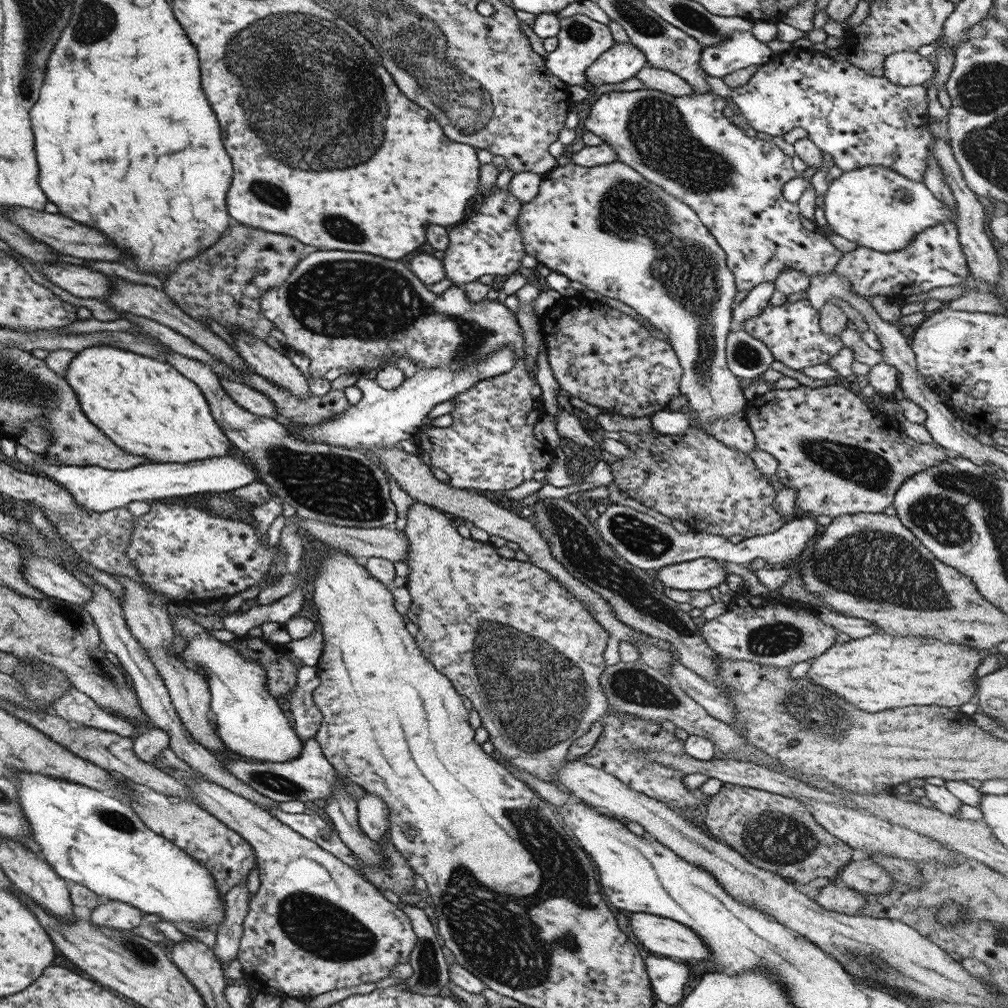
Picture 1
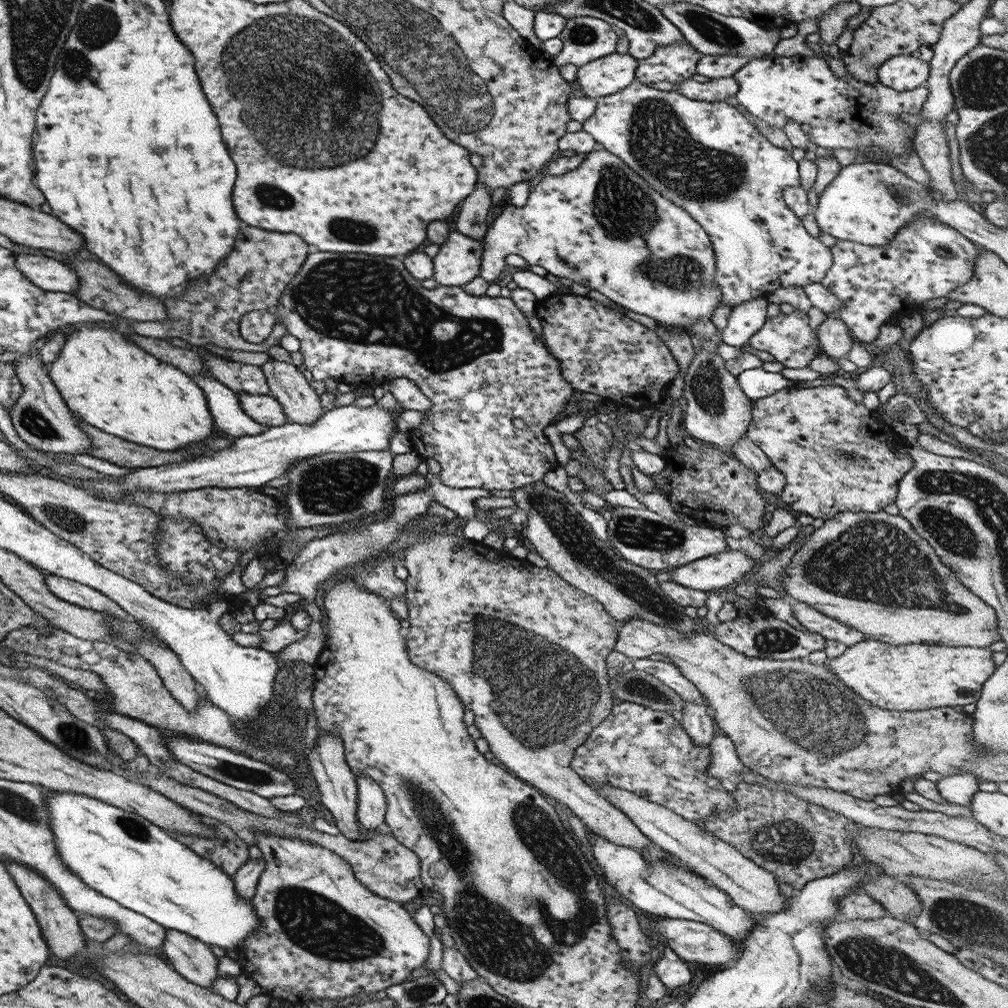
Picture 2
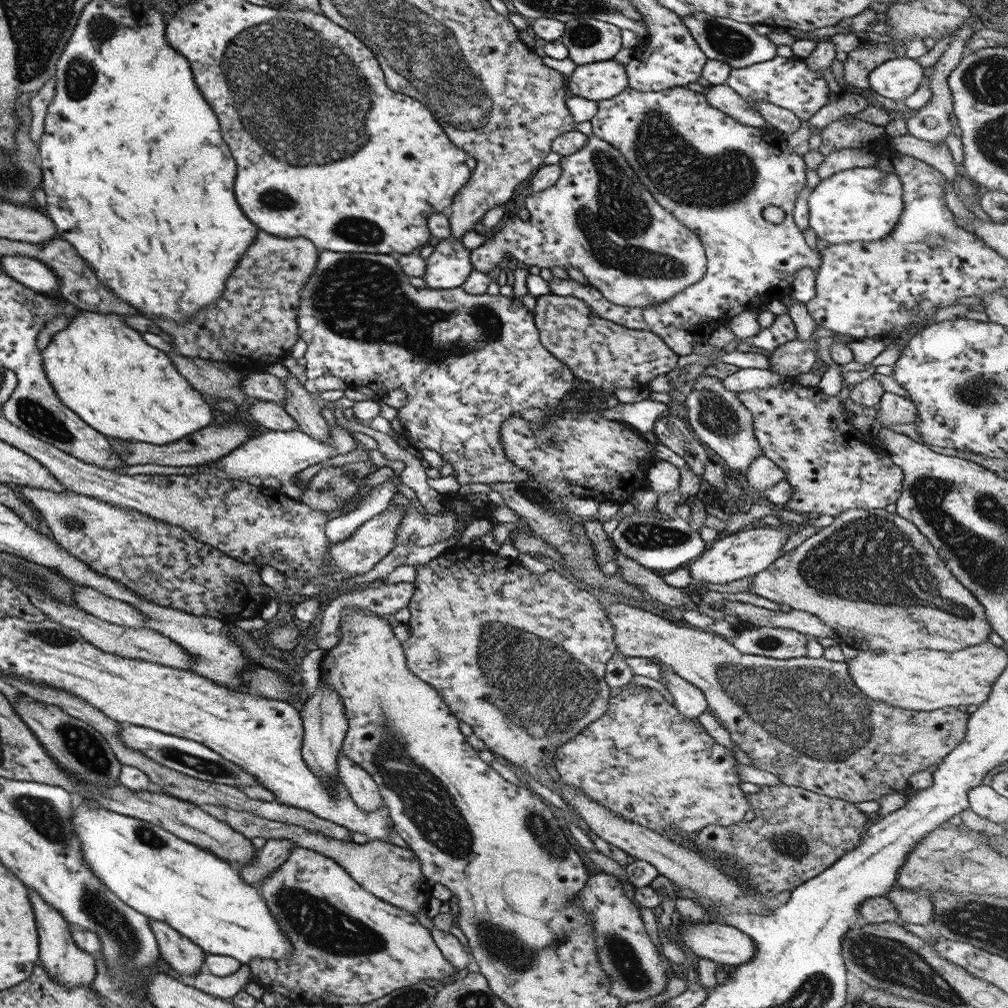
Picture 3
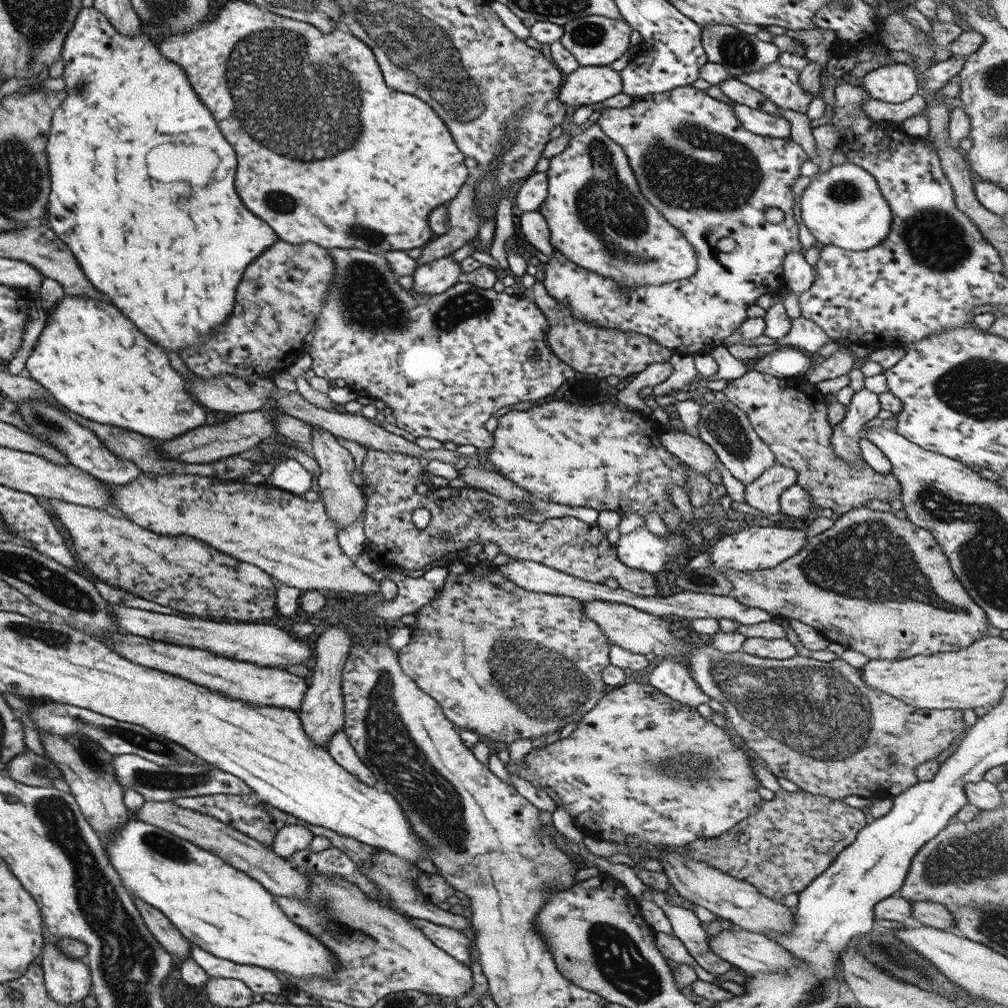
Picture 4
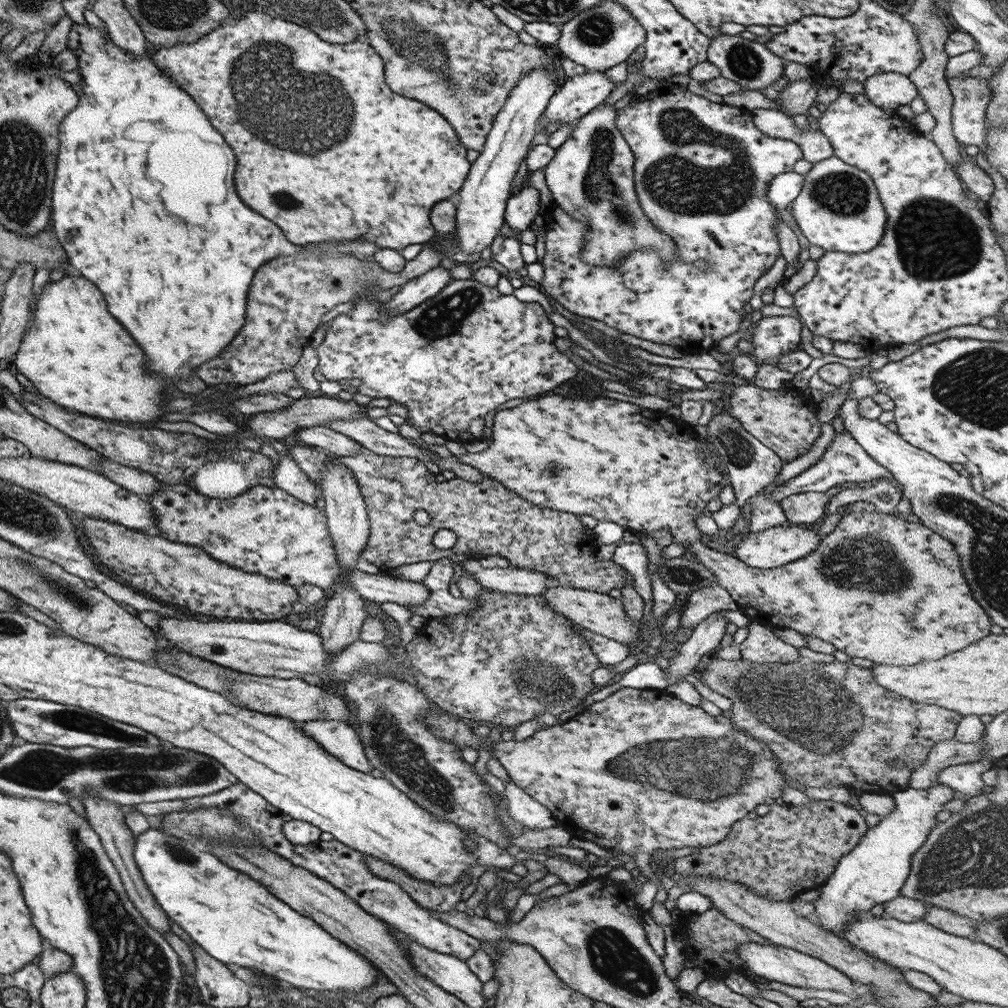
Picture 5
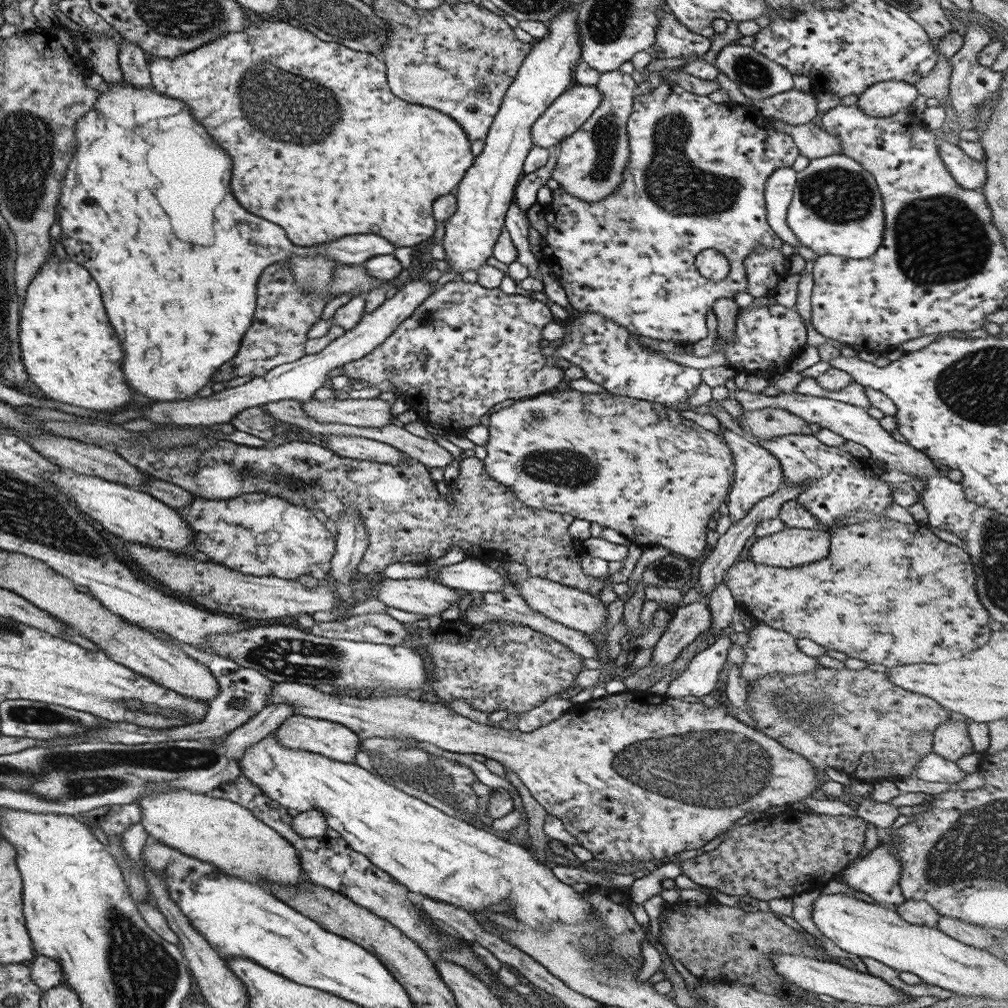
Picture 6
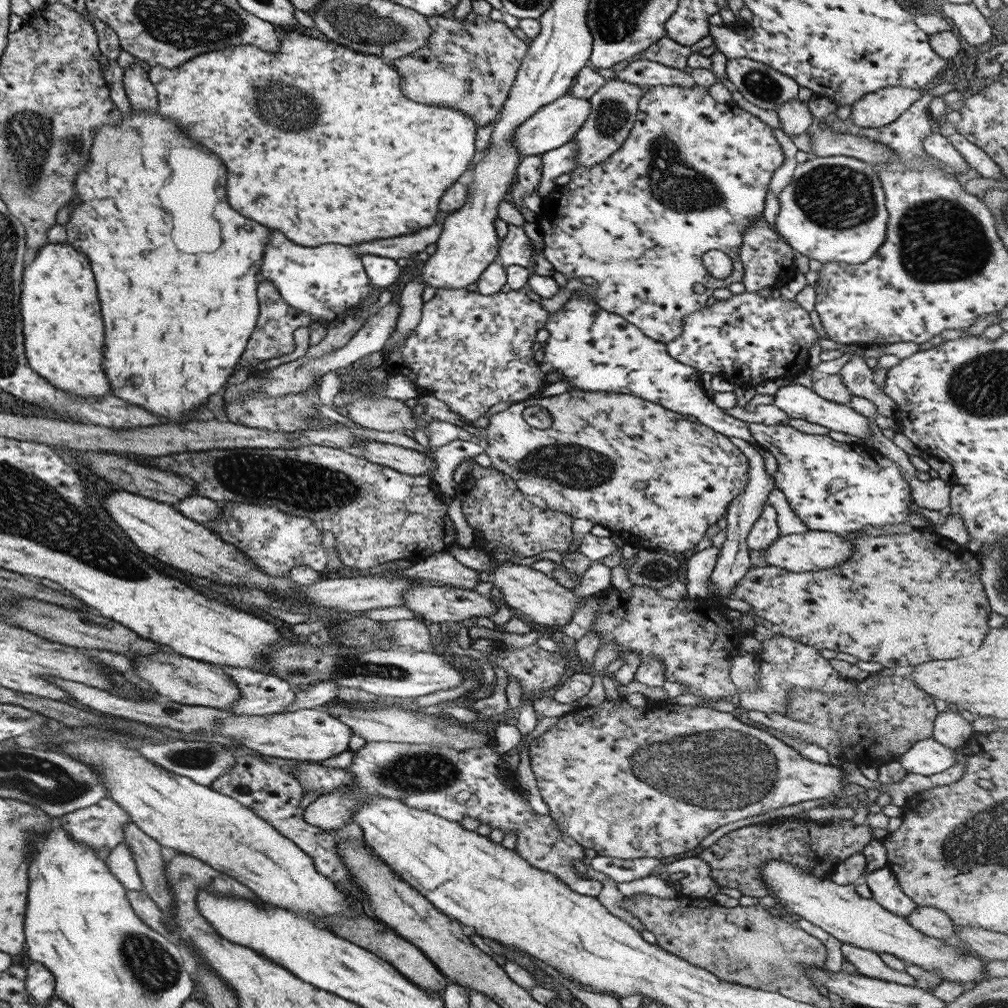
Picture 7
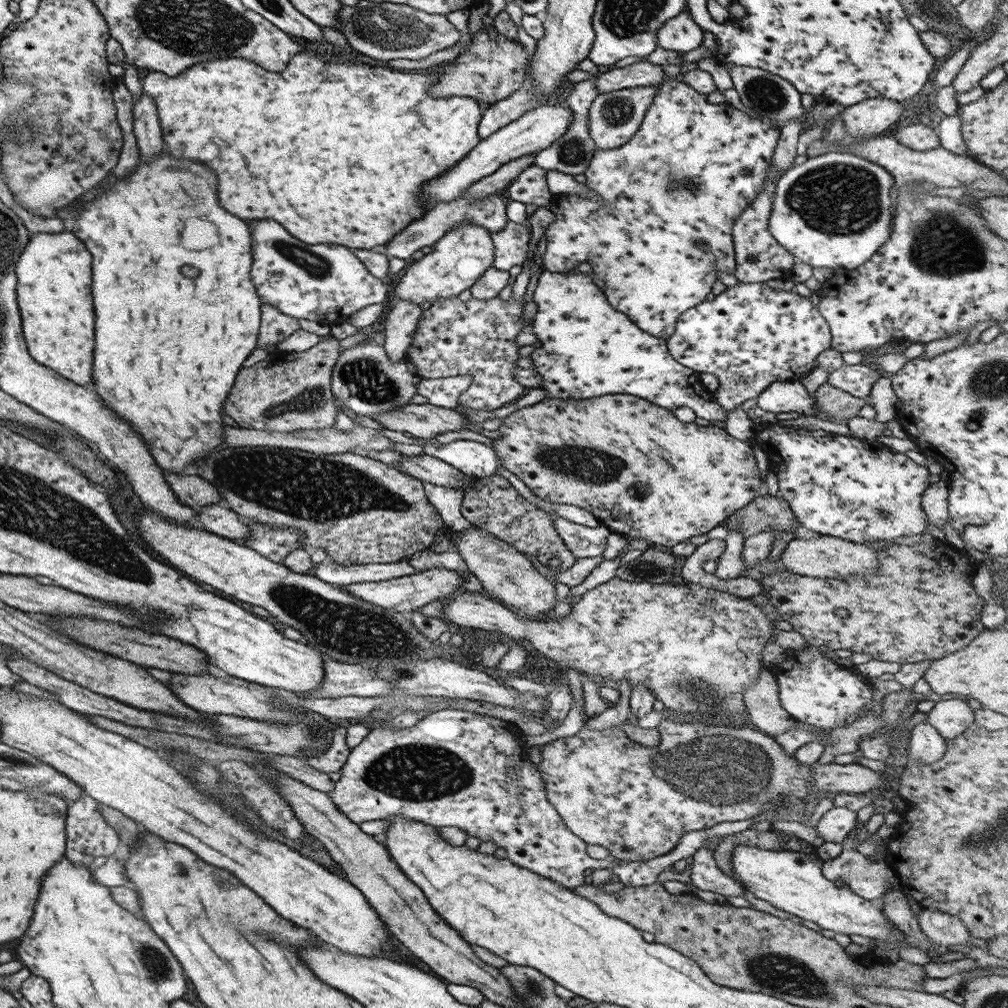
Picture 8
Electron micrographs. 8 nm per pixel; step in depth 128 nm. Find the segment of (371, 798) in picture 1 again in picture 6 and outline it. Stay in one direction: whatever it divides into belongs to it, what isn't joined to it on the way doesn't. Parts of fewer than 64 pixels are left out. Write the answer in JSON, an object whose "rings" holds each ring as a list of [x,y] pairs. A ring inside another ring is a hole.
{"rings":[[[289,715],[274,730],[274,738],[283,748],[305,750],[326,756],[329,760],[354,763],[354,756],[359,752],[360,738],[349,728],[328,720],[309,718],[303,715]]]}

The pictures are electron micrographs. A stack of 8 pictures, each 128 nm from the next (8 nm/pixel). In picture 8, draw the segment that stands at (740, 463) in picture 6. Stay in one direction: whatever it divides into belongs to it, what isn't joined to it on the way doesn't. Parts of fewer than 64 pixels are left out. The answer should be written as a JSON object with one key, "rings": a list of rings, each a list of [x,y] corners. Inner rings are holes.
{"rings":[[[728,530],[727,537],[725,538],[724,552],[716,560],[715,577],[727,580],[727,578],[741,577],[744,571],[747,571],[747,567],[741,561],[743,542],[744,540],[739,530]]]}

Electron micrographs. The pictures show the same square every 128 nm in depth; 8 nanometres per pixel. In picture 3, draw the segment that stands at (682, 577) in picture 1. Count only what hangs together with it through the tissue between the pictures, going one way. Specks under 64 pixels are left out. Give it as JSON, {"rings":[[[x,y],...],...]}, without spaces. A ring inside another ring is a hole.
{"rings":[[[754,524],[737,533],[725,536],[721,540],[717,539],[711,548],[703,552],[702,556],[692,561],[690,566],[686,566],[691,584],[695,581],[725,584],[739,580],[739,578],[751,578],[779,558],[781,547],[787,543],[787,540],[785,532],[781,532],[780,528],[759,528]]]}

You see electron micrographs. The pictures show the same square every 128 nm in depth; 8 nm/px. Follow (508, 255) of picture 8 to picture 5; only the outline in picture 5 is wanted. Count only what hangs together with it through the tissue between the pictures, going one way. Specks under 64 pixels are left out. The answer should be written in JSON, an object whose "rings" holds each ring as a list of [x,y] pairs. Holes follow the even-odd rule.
{"rings":[[[519,187],[507,199],[504,208],[504,222],[513,232],[531,228],[531,222],[539,209],[539,193],[532,187]]]}

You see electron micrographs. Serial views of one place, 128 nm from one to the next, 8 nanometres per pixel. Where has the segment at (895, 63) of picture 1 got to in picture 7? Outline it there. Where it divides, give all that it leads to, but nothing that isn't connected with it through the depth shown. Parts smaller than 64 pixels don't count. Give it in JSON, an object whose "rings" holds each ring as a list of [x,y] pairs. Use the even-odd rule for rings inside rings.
{"rings":[[[881,88],[852,102],[851,123],[865,129],[883,127],[909,109],[920,96],[917,90]]]}

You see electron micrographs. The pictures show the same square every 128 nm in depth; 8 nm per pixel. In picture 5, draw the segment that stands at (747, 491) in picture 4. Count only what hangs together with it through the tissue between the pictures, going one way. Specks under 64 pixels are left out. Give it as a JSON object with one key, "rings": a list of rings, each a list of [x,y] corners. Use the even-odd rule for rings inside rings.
{"rings":[[[823,423],[820,426],[820,433],[814,440],[810,450],[786,462],[768,488],[760,490],[755,496],[750,496],[747,502],[752,506],[750,519],[748,520],[749,533],[759,533],[761,530],[787,524],[785,515],[778,505],[779,502],[772,500],[770,494],[782,482],[797,476],[797,474],[809,468],[816,460],[819,460],[819,457],[825,452],[826,446],[835,438],[835,435],[835,428],[831,427],[829,423]]]}

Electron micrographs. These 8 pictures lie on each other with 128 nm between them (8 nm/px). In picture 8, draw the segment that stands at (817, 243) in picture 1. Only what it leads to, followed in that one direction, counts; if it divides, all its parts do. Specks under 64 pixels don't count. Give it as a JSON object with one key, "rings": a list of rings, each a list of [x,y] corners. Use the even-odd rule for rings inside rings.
{"rings":[[[674,79],[666,81],[659,91],[655,93],[647,112],[643,115],[643,121],[637,132],[625,143],[610,149],[597,149],[587,168],[583,171],[585,183],[589,189],[593,189],[601,198],[602,202],[575,196],[574,194],[563,194],[550,200],[550,210],[555,219],[544,230],[546,238],[545,253],[542,256],[541,267],[549,272],[571,271],[581,262],[589,262],[592,271],[597,275],[597,281],[603,284],[603,294],[611,308],[622,312],[642,332],[655,336],[655,338],[667,339],[675,331],[675,323],[678,316],[692,306],[699,305],[705,301],[705,296],[711,292],[711,284],[717,280],[717,272],[733,274],[735,268],[734,248],[732,243],[733,221],[743,212],[743,209],[761,192],[761,186],[765,182],[765,175],[770,165],[771,155],[776,147],[778,129],[767,124],[749,118],[743,112],[735,110],[727,101],[719,104],[710,104],[691,87]]]}

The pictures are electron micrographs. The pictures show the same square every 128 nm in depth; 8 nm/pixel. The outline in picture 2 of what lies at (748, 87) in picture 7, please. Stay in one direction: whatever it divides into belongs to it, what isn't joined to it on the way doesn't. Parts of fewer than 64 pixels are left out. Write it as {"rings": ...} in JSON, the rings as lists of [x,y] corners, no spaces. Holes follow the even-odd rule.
{"rings":[[[672,2],[671,4],[663,4],[661,14],[679,29],[684,40],[701,56],[703,55],[727,55],[727,56],[745,56],[764,58],[765,52],[772,53],[771,46],[775,47],[780,35],[780,28],[764,29],[759,25],[753,24],[750,20],[736,16],[723,16],[695,4],[685,2]]]}

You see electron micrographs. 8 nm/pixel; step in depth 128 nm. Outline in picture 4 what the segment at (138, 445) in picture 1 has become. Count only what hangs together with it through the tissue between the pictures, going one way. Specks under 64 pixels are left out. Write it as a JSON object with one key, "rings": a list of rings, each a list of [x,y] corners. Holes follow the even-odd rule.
{"rings":[[[64,294],[53,306],[50,316],[23,370],[31,380],[47,389],[62,407],[93,422],[132,430],[159,442],[205,425],[207,413],[185,393],[185,380],[171,368],[165,351],[155,348],[113,305],[85,295]]]}

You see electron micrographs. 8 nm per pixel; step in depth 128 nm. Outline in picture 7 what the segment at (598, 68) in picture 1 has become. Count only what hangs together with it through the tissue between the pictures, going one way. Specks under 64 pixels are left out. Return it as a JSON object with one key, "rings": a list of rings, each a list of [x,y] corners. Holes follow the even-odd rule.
{"rings":[[[568,92],[552,100],[549,105],[545,104],[531,118],[527,118],[518,127],[515,127],[510,142],[521,158],[546,153],[548,150],[557,148],[565,144],[565,141],[574,138],[576,130],[587,119],[589,108],[591,108],[591,105],[589,105],[588,100],[575,98]]]}

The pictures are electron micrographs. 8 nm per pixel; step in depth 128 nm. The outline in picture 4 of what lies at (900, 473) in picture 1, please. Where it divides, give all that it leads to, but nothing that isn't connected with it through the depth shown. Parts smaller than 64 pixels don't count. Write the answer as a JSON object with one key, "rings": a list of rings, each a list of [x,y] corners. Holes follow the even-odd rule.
{"rings":[[[751,367],[743,376],[731,379],[721,391],[729,402],[744,412],[752,429],[774,454],[775,462],[798,472],[796,484],[812,496],[817,509],[829,508],[842,515],[862,507],[865,500],[875,498],[888,503],[899,500],[899,482],[891,473],[881,474],[865,462],[850,466],[832,452],[832,426],[827,422],[825,395],[811,383],[797,378],[780,379]]]}

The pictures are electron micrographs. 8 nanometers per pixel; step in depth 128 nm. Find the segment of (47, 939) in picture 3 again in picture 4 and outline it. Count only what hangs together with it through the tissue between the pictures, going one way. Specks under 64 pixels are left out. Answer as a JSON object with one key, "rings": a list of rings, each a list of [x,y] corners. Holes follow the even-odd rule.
{"rings":[[[47,943],[40,956],[42,981],[55,1003],[79,1003],[90,990],[90,972],[84,959],[65,956],[55,943]]]}

